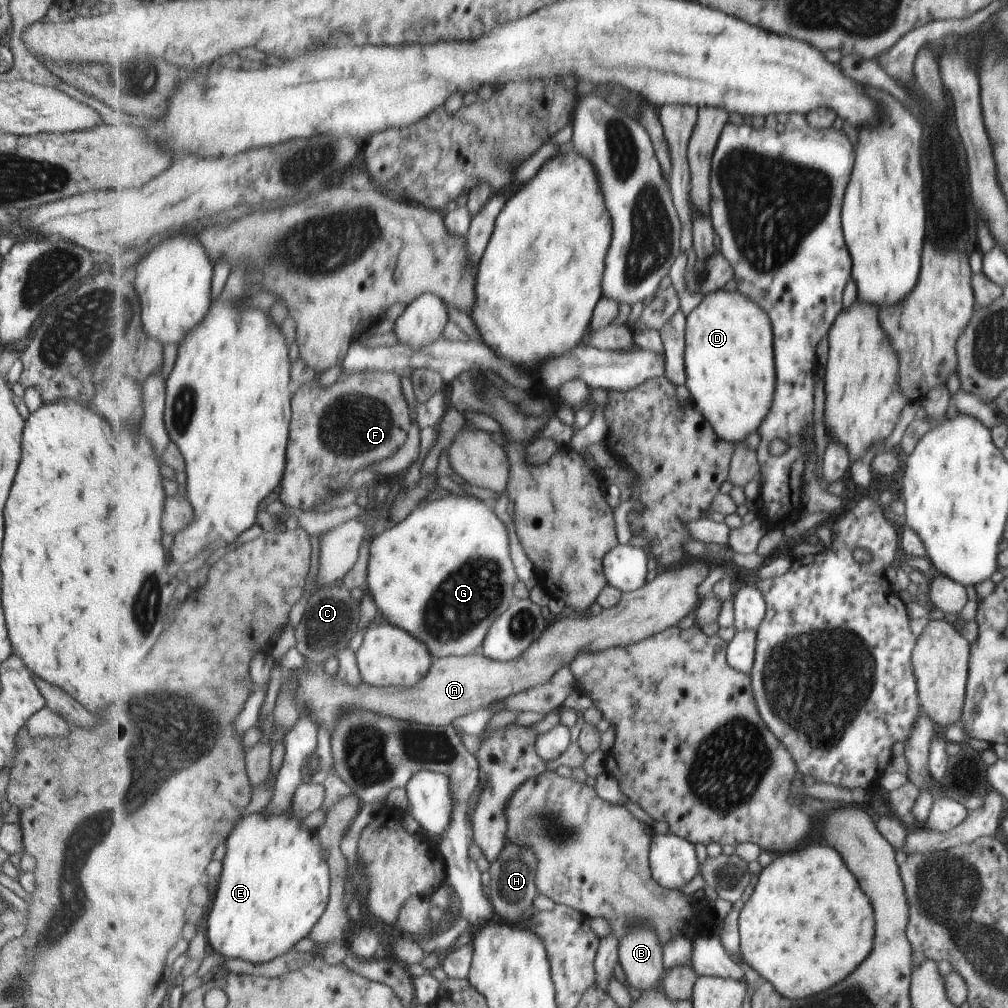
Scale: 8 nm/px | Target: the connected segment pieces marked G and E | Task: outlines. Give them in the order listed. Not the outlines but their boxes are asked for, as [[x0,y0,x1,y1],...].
[[364,493,521,658],[207,808,332,965]]

